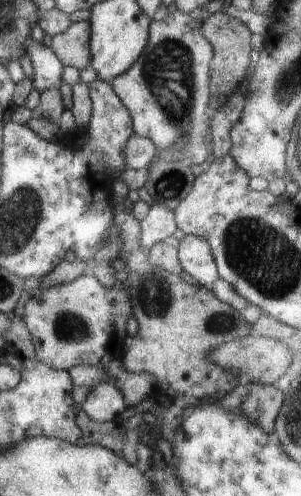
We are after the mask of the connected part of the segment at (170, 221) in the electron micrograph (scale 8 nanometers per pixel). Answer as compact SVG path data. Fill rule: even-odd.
M156 204L150 215L143 221L142 245L149 251L159 243L176 235L179 225L175 210L167 205Z

